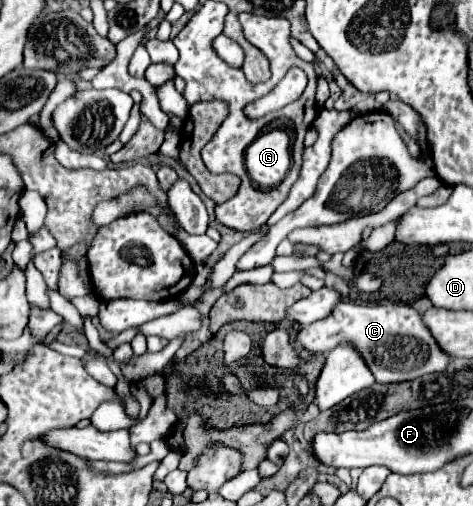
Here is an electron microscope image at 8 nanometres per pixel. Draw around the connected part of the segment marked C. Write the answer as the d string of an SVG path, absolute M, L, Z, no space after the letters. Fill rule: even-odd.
M342 301L342 304L336 306L334 314L330 314L330 318L304 326L298 332L298 342L312 354L324 354L324 352L332 350L338 342L354 342L362 350L362 356L366 358L366 364L370 366L376 382L382 382L382 384L404 382L410 378L420 378L424 374L432 374L432 372L444 372L448 368L448 364L452 362L452 358L438 346L438 342L434 340L428 326L422 322L422 314L411 304L404 302L387 301L385 304L377 304L377 306L365 306L358 301Z

